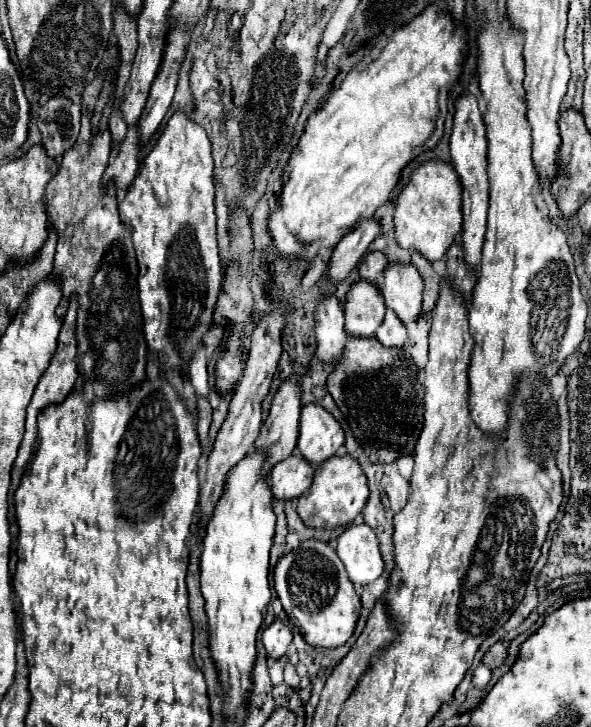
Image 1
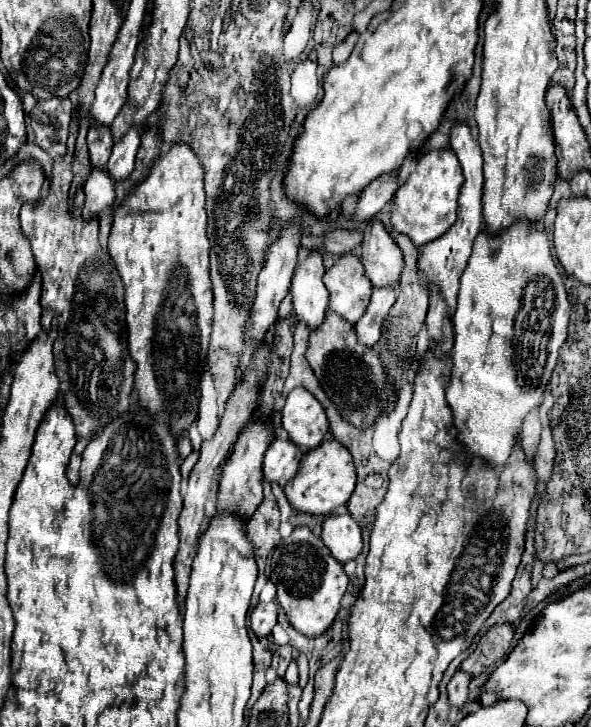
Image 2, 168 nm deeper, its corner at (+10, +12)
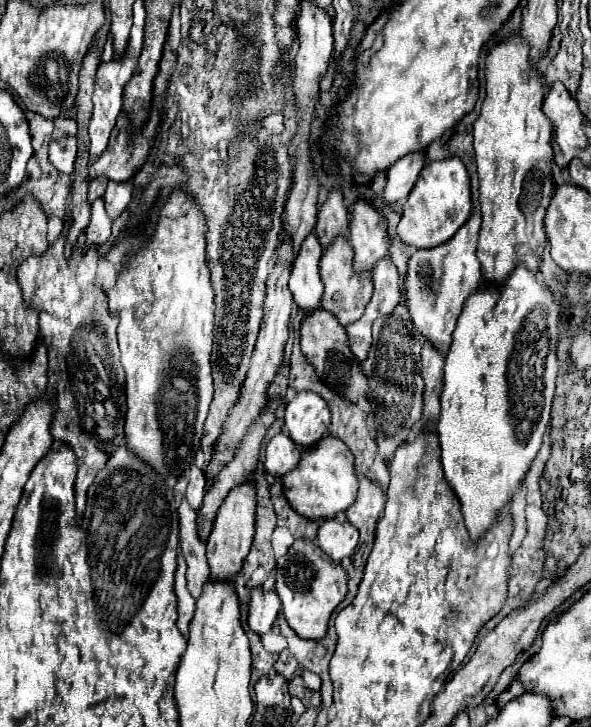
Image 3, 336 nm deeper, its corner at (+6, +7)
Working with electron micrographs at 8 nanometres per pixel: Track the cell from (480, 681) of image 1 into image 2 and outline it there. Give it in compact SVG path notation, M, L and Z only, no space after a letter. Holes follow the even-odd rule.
M460 670L448 682L448 702L452 708L460 710L464 706L464 702L468 700L468 682L470 682L470 676L466 676Z

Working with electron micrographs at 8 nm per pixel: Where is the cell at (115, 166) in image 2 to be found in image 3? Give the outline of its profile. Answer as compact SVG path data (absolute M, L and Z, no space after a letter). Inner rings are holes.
M110 181L108 187L106 187L106 193L104 193L104 201L106 201L106 211L112 219L116 219L124 207L128 205L130 197L132 197L132 181L124 181L124 183L118 183L118 181Z

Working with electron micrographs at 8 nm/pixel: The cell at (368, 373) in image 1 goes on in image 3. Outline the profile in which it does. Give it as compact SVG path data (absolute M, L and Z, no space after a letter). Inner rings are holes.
M316 309L316 311L308 313L304 317L304 321L302 321L300 335L302 335L300 337L302 353L314 365L320 381L330 391L346 397L346 401L350 401L350 403L368 401L368 377L364 375L358 359L350 351L348 337L346 337L346 329L338 323L338 319L332 313L324 311L324 309Z

